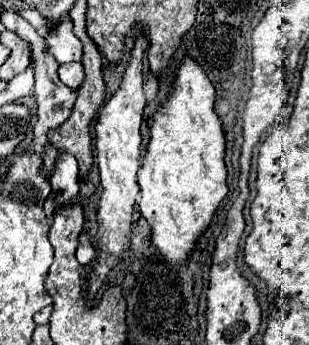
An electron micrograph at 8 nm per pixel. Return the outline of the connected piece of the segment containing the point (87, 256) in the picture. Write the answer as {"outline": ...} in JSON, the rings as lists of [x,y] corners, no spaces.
{"outline":[[[81,234],[79,236],[79,244],[77,244],[77,252],[75,252],[75,258],[79,264],[89,264],[93,258],[95,258],[95,246],[93,242],[89,240],[87,234]]]}

